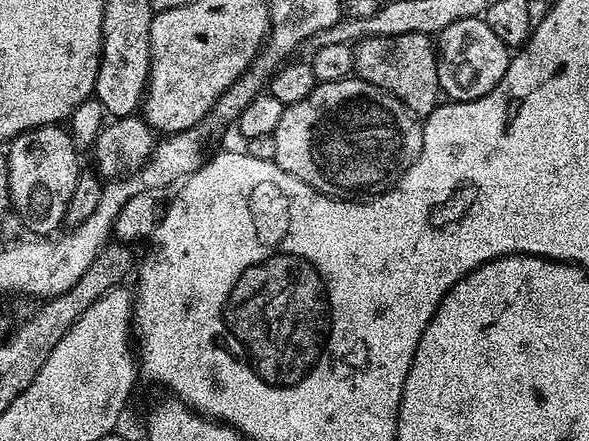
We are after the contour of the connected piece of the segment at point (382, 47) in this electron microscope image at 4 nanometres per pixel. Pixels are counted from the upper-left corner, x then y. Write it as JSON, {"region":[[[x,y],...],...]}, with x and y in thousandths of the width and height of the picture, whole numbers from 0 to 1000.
{"region":[[[671,77],[669,82],[620,82],[599,109],[599,163],[611,179],[662,209],[683,227],[710,268],[730,263],[750,224],[742,156],[742,113],[737,93],[718,77]]]}

